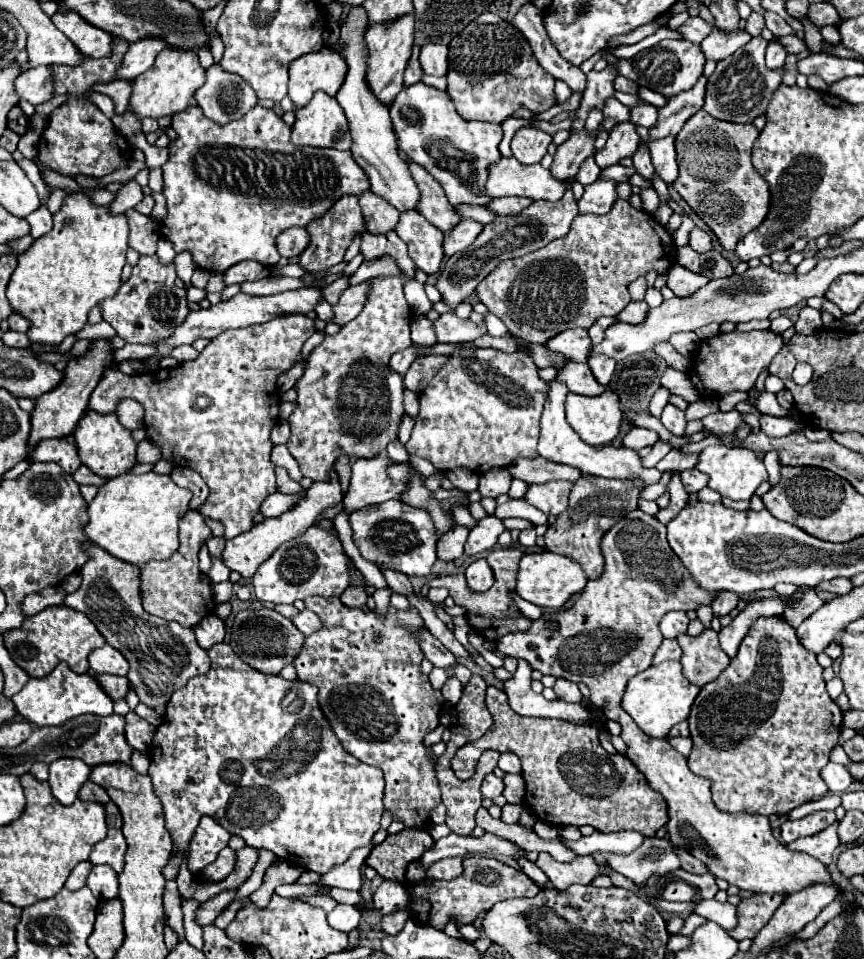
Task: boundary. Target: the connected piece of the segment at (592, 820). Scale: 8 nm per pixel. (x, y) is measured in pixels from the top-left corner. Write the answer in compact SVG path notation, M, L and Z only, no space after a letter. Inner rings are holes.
M489 686L487 688L487 708L493 714L493 728L483 738L475 742L467 742L463 748L457 750L453 756L453 772L457 778L467 780L475 774L477 758L485 750L497 750L497 752L513 752L519 756L523 766L523 780L525 780L525 808L529 808L539 820L557 824L557 826L583 826L589 824L599 832L621 832L621 830L637 830L645 836L655 836L657 830L661 830L667 820L667 804L661 794L657 794L649 782L645 782L645 776L629 762L623 754L609 754L599 744L599 730L593 724L573 724L567 720L555 720L555 718L525 718L511 710L507 696L503 690Z

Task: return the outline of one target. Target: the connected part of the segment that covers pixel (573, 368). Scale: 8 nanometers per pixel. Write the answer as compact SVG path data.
M569 362L561 374L559 374L559 380L567 384L569 392L573 394L583 394L583 396L601 396L607 388L601 386L587 364L575 364L575 362Z

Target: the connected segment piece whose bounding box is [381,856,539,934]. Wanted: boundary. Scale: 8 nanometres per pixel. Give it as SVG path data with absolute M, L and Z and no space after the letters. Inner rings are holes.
M469 856L465 858L465 870L461 876L453 880L423 880L423 882L405 882L403 884L409 902L403 910L395 910L381 918L381 930L385 934L399 934L407 920L415 920L419 924L429 924L437 930L445 930L447 922L455 922L457 926L473 924L481 914L489 912L497 902L507 898L531 898L539 894L539 888L525 876L525 872L515 870L495 858L485 856Z

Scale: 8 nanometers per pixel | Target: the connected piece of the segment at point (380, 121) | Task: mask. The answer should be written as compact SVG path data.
M357 6L347 14L347 20L341 28L341 40L345 42L345 48L341 54L345 56L345 60L349 64L349 72L347 72L347 78L341 86L341 90L337 92L337 102L345 110L345 116L349 120L349 132L353 138L351 154L353 154L353 160L365 170L371 190L375 194L383 196L399 212L417 210L419 188L409 174L407 162L401 160L401 156L397 152L397 138L391 128L389 110L373 96L373 92L369 90L369 86L365 82L365 68L367 68L365 30L367 30L367 14L365 14L363 6Z

